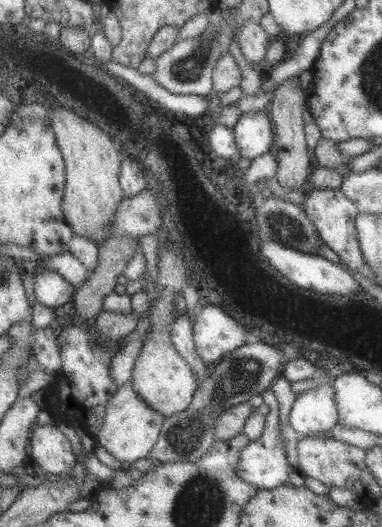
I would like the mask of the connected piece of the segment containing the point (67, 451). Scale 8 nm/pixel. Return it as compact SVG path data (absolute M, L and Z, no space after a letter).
M57 424L33 427L29 455L51 477L72 475L76 463L71 442Z

